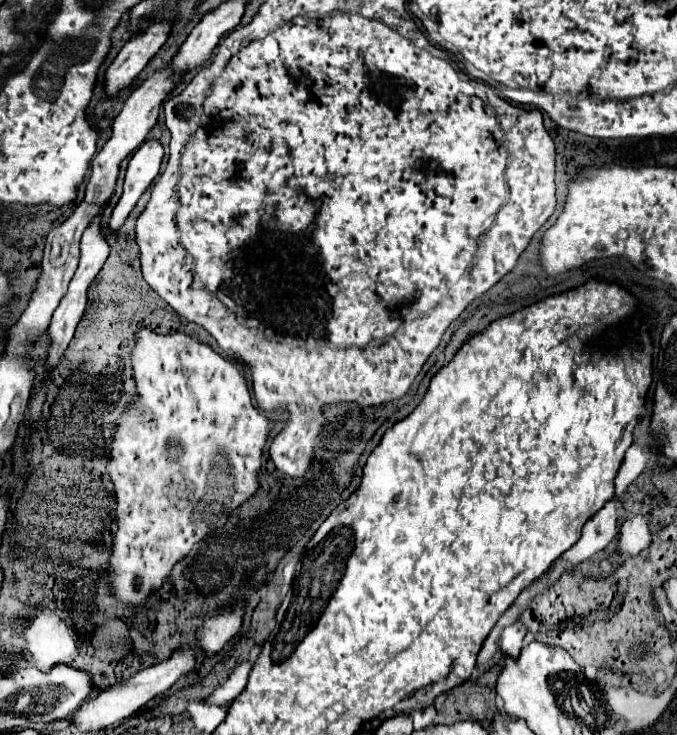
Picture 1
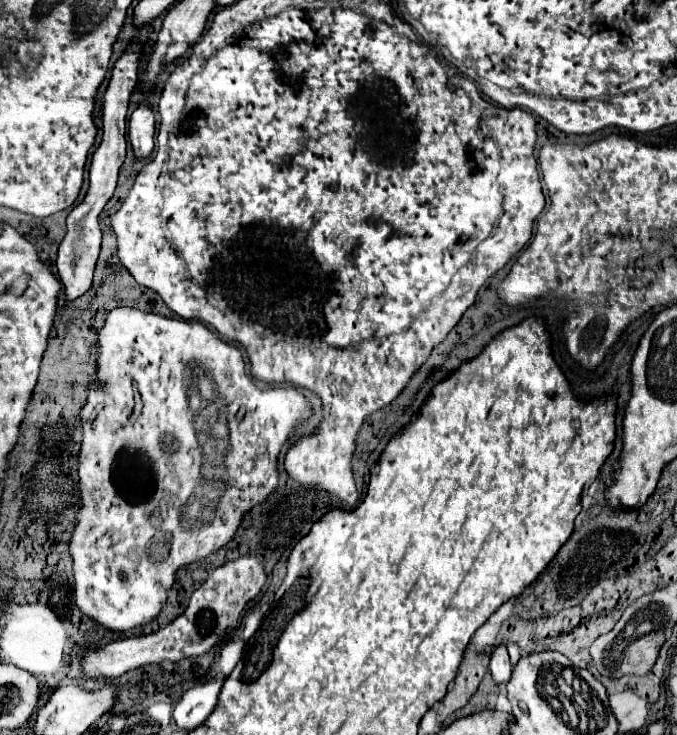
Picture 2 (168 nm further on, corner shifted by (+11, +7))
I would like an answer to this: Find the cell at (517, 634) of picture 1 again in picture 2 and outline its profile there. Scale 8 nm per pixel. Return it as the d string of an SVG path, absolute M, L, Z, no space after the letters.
M506 644L494 646L494 650L490 654L490 674L496 680L496 684L504 684L504 682L510 680L512 664L510 664L510 658L508 658Z

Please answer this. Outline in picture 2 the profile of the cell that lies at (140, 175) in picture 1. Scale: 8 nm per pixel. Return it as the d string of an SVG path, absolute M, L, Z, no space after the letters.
M140 102L140 106L132 112L132 116L128 120L128 136L130 136L130 144L132 144L132 152L134 152L136 160L152 154L154 132L156 132L154 114L148 104Z

